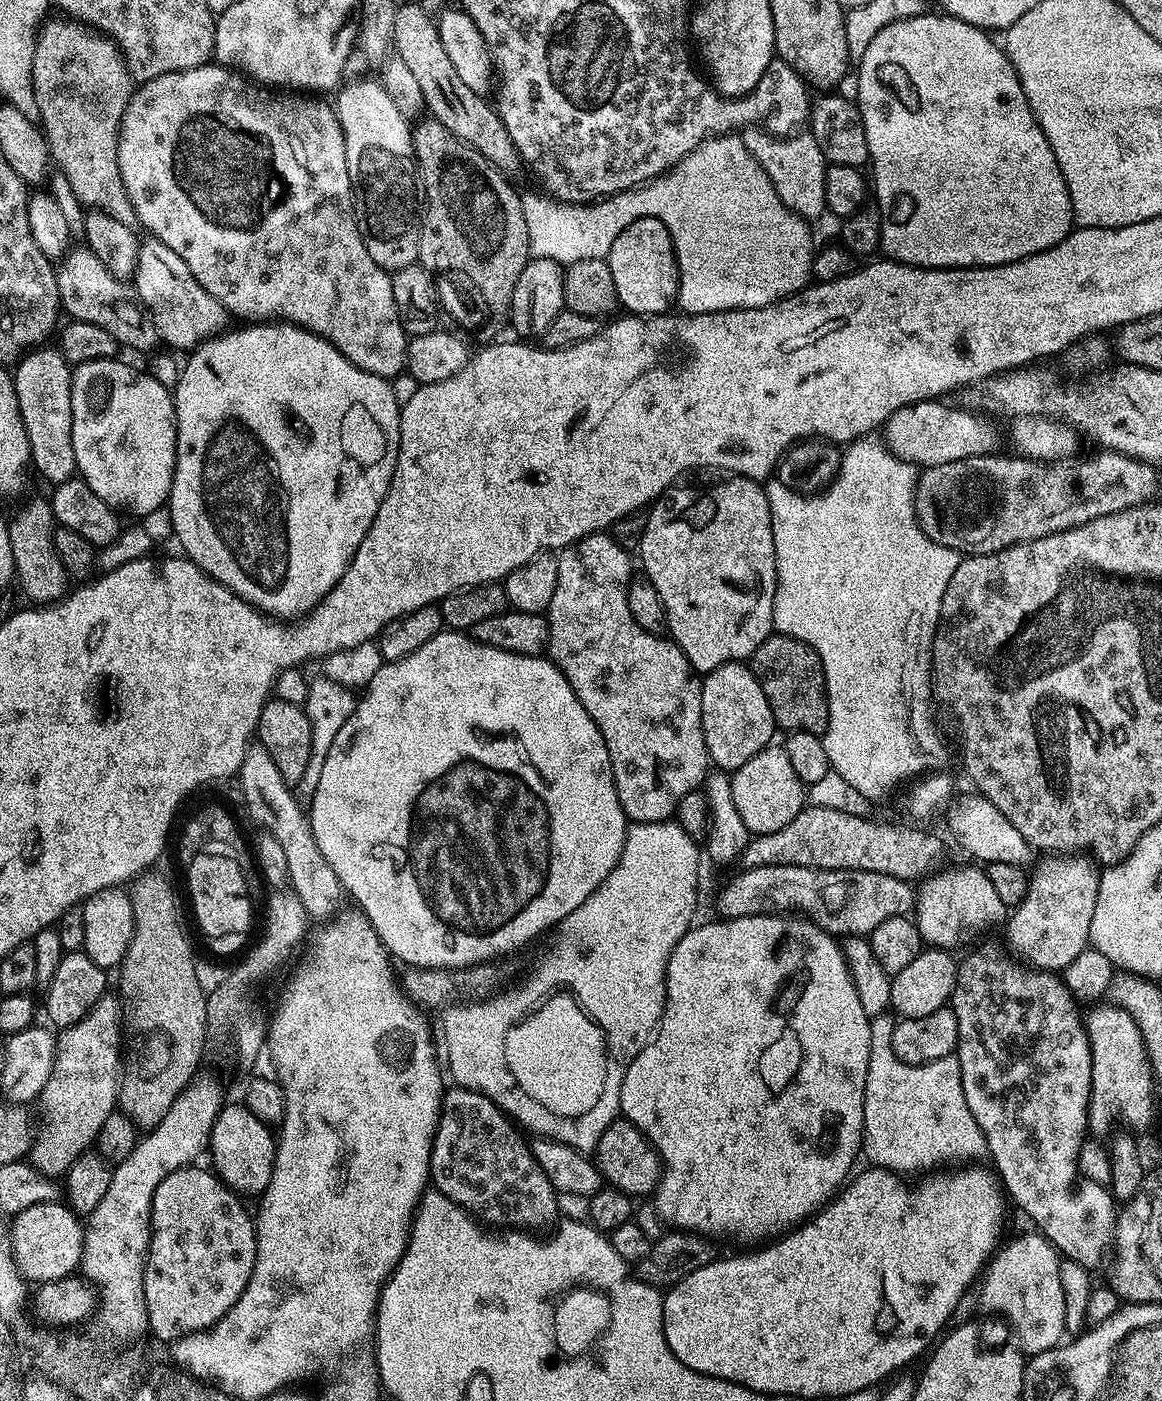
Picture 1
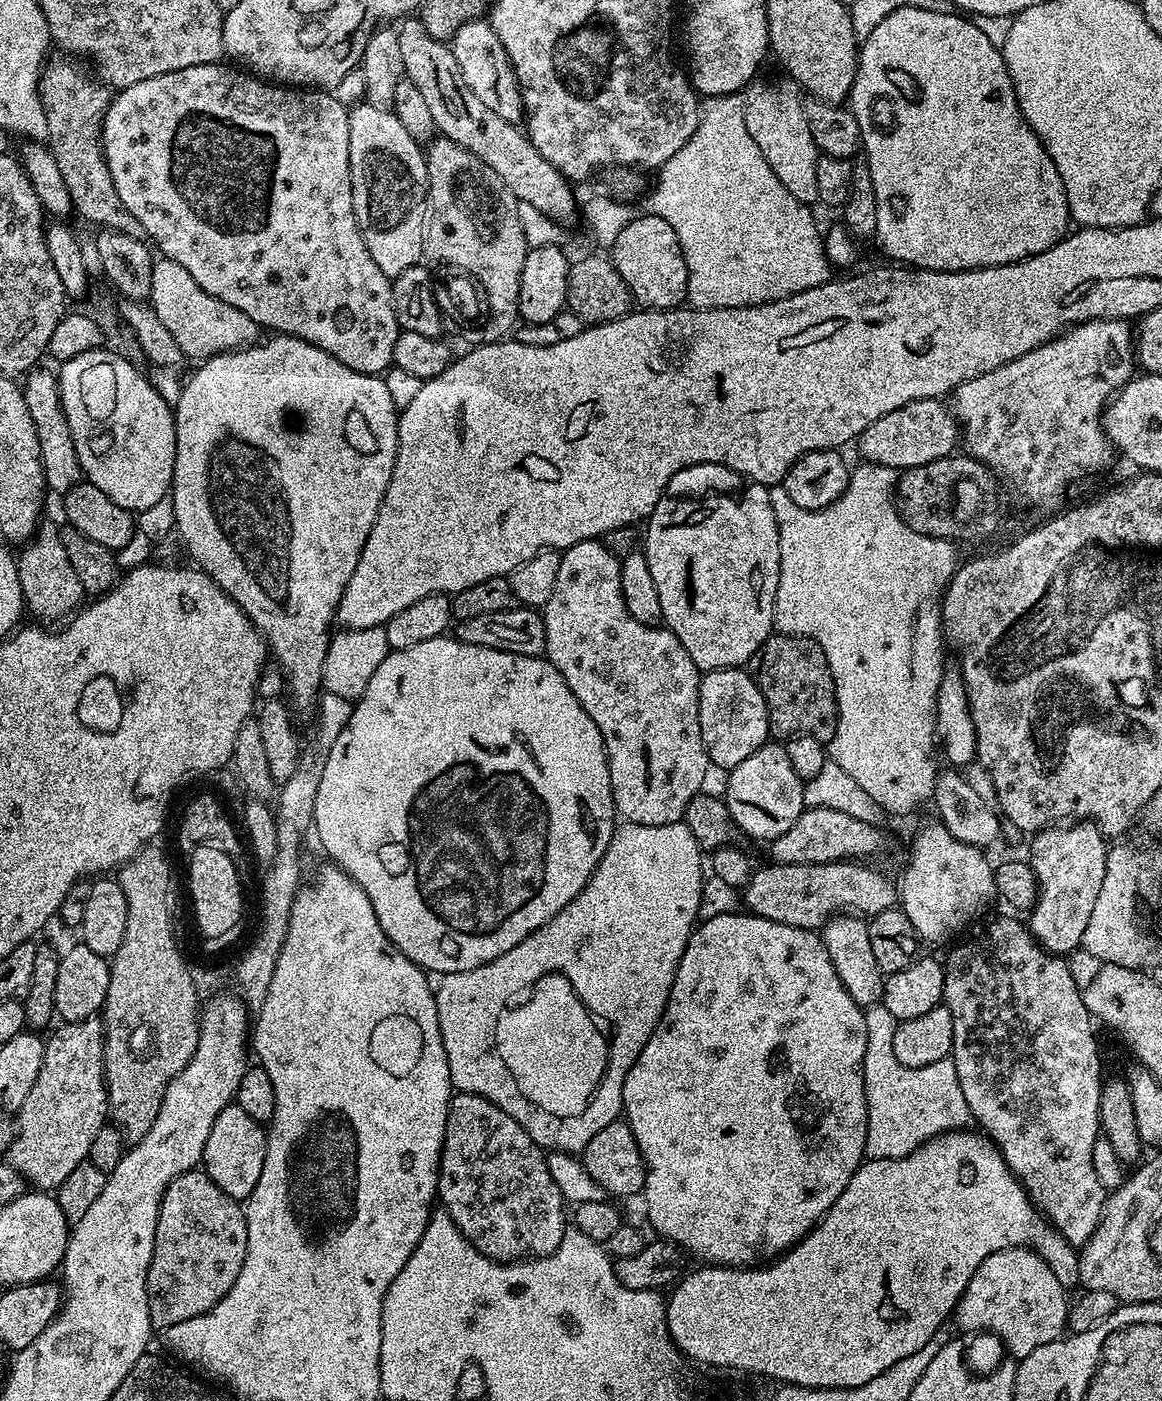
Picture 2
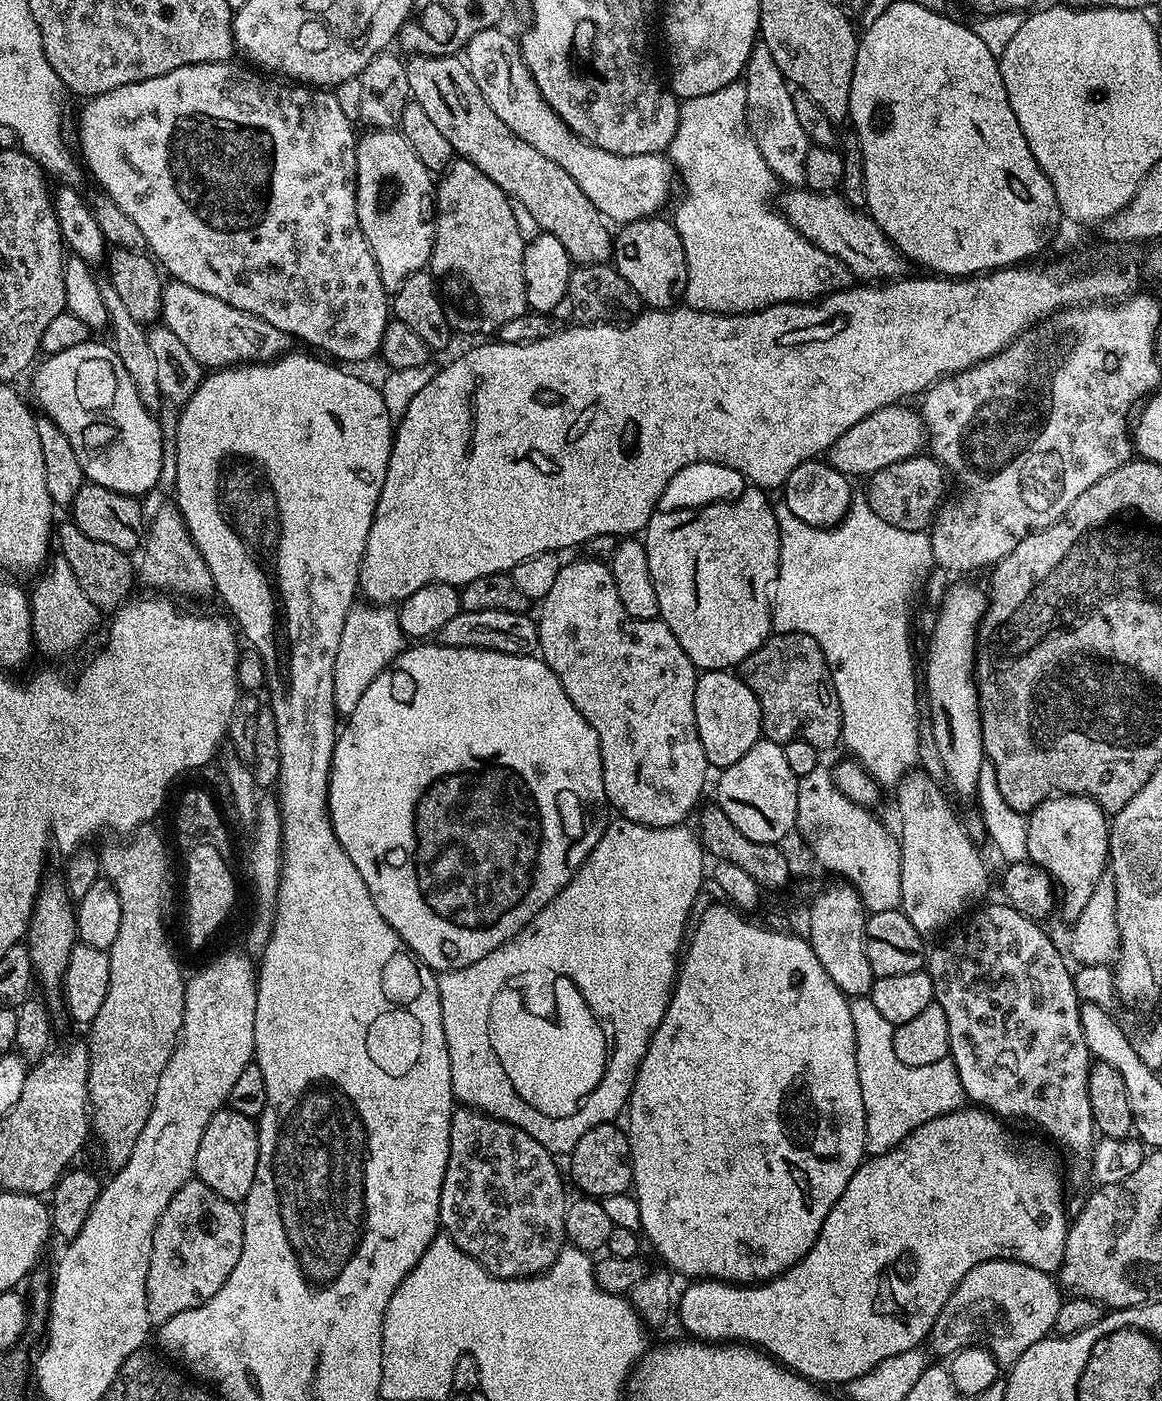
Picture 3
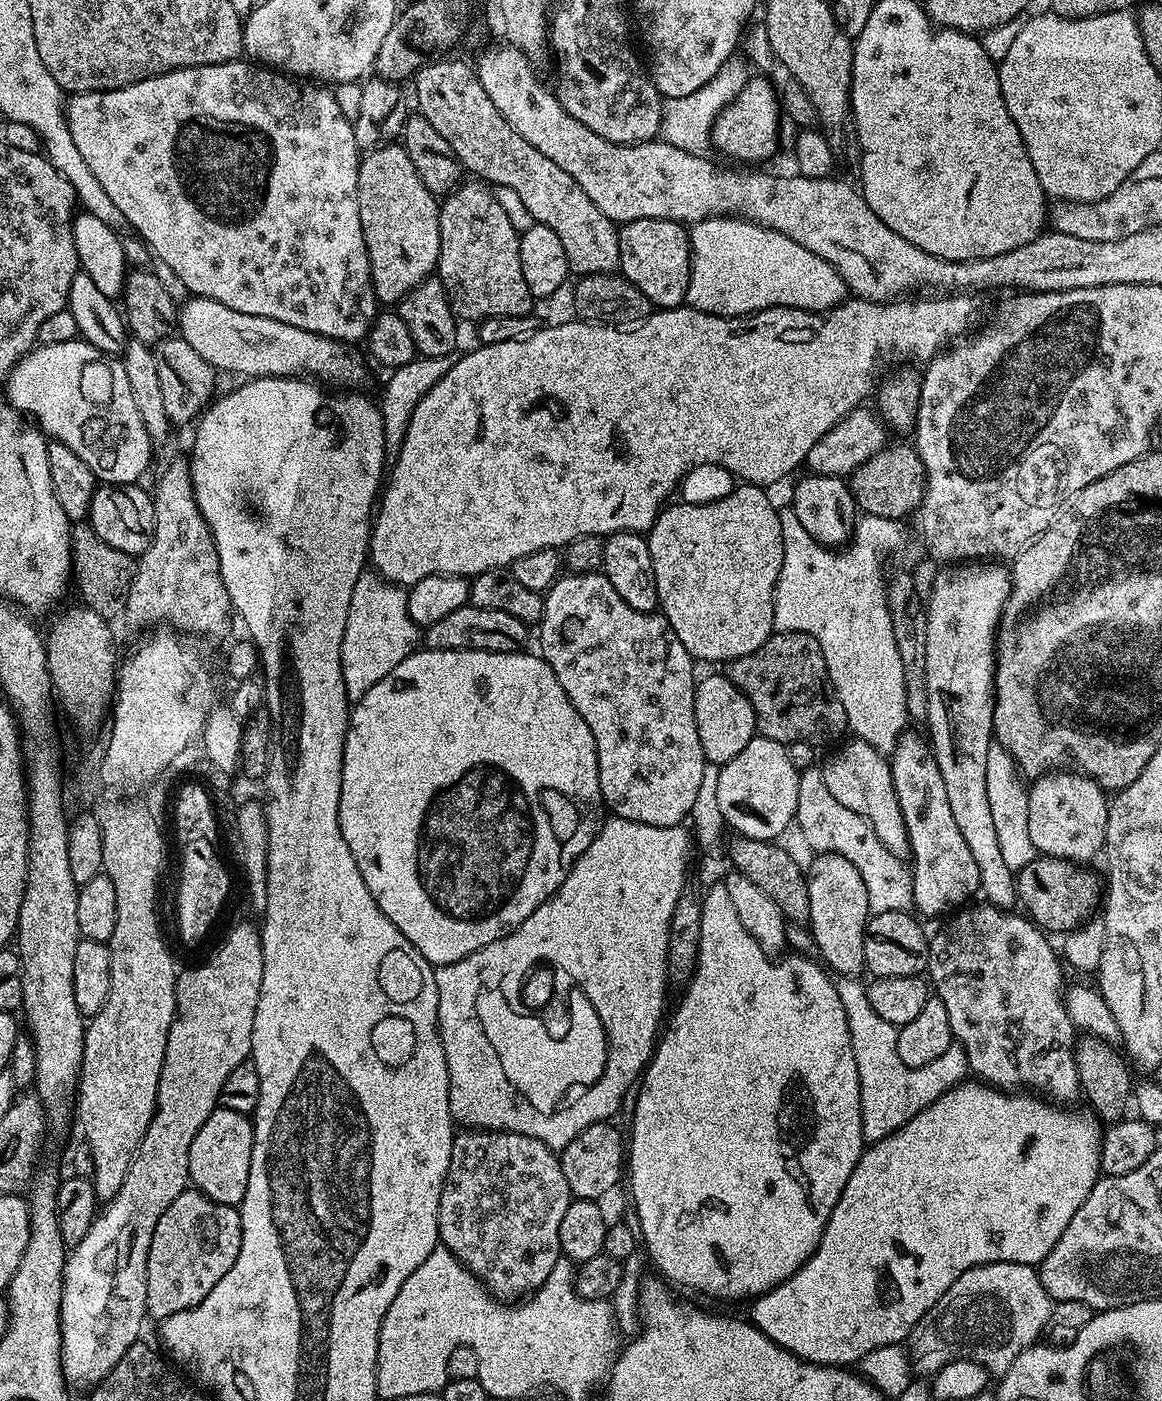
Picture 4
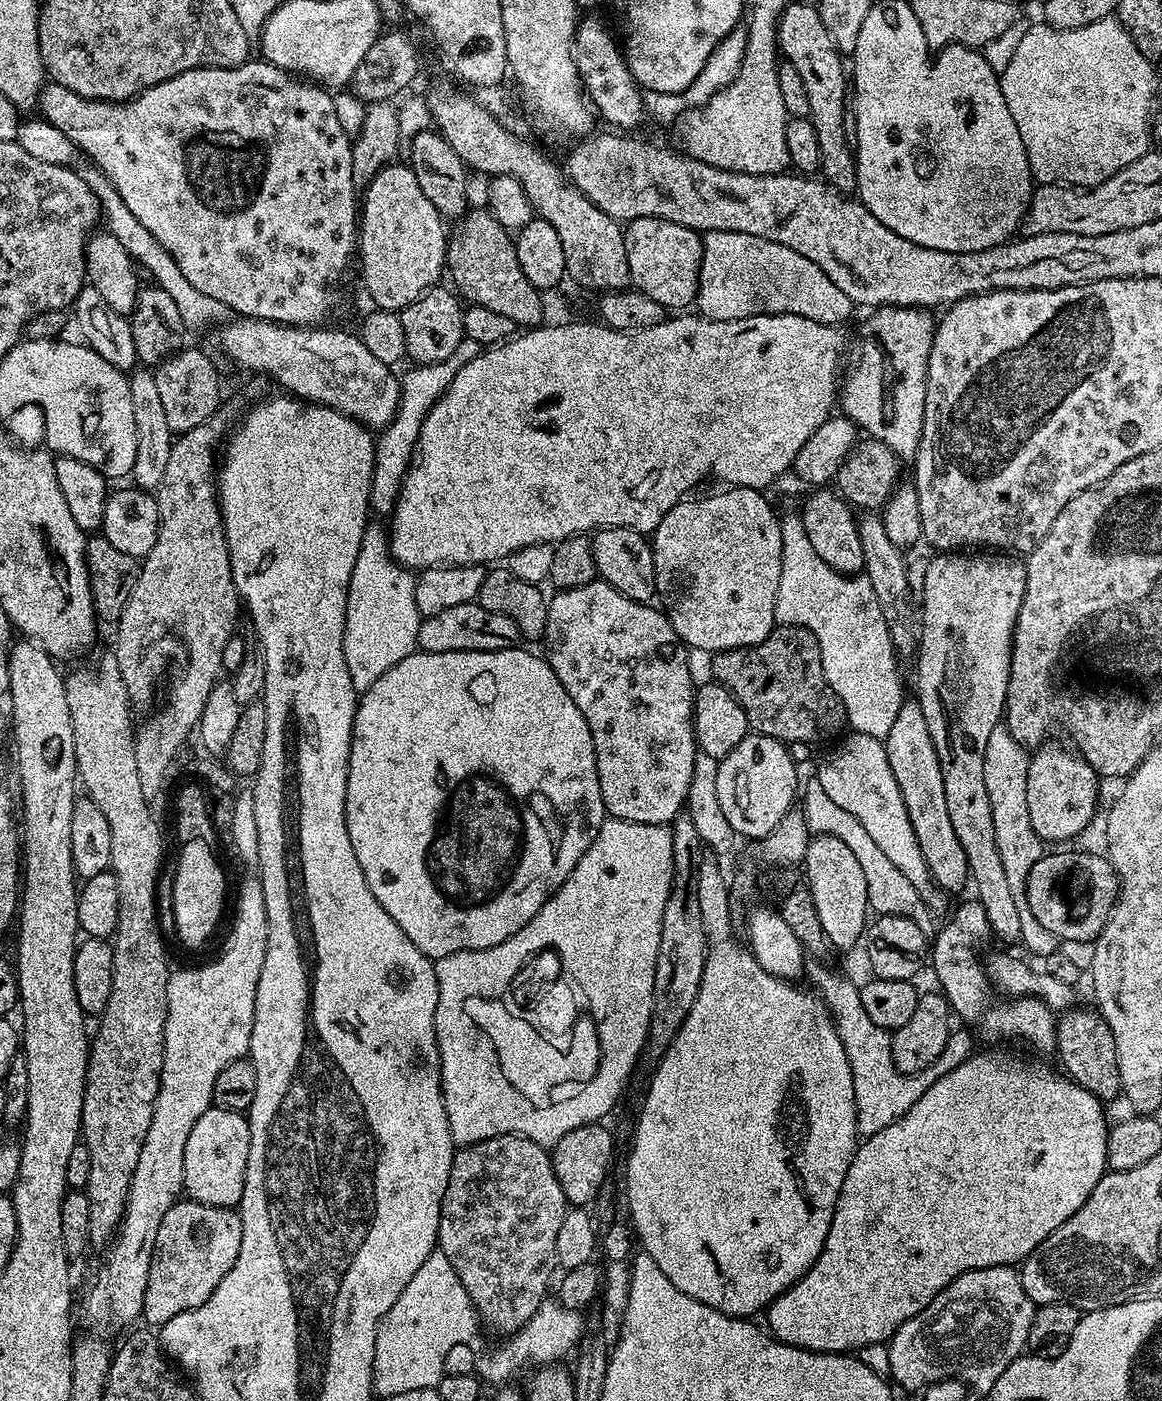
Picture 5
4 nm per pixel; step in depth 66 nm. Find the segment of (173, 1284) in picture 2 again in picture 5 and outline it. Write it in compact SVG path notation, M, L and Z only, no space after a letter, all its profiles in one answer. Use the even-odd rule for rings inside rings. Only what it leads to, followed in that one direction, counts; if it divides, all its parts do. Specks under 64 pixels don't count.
M181 1198L166 1210L158 1238L152 1247L152 1261L144 1295L143 1323L162 1326L186 1310L194 1310L214 1294L218 1282L234 1266L242 1246L242 1222L239 1211L199 1204L191 1198Z

